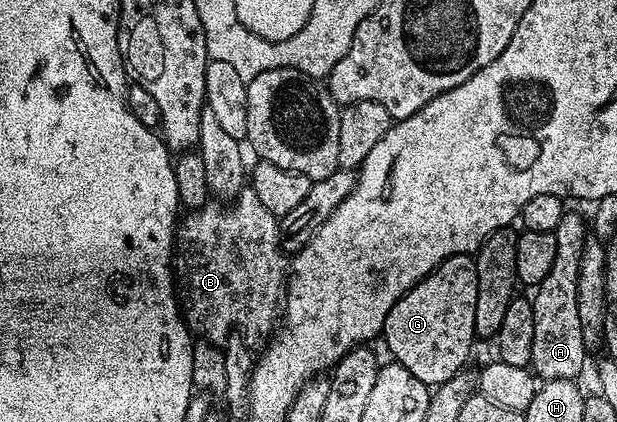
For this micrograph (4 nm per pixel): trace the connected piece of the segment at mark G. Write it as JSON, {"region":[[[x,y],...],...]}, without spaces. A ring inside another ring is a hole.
{"region":[[[461,253],[442,261],[388,311],[380,334],[397,364],[403,365],[427,387],[437,387],[467,368],[470,348],[476,344],[476,291],[474,257]]]}

